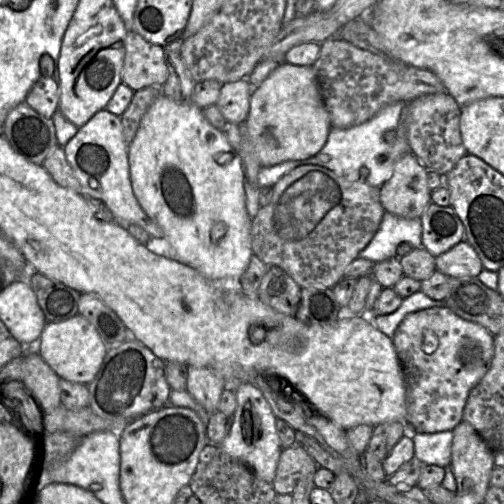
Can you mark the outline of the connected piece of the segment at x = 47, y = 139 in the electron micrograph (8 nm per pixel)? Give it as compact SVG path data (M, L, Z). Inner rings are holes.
M25 102L8 113L2 136L15 152L37 165L42 165L59 145L52 119L40 115Z

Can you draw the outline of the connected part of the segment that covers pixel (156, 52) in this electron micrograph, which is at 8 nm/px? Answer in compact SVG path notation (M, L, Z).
M127 31L122 82L133 91L163 86L168 77L164 48L151 43L133 31Z

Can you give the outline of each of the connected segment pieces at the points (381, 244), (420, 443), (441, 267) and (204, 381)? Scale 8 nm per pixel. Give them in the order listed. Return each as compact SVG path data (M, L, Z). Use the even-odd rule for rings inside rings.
M385 211L379 229L370 243L360 252L359 258L364 258L373 263L377 263L397 257L397 247L403 242L409 243L413 249L423 247L421 218L405 219Z
M453 430L411 434L414 441L415 457L425 465L437 465L445 468L445 477L441 485L451 492L456 492L457 483L450 466Z
M461 241L447 252L436 256L436 270L449 277L478 277L483 265L474 248Z
M188 367L187 392L208 414L217 412L223 378L213 369Z

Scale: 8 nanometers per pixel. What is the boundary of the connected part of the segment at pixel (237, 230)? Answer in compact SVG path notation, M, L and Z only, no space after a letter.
M162 93L155 99L143 116L137 133L128 146L128 161L130 181L134 195L144 212L162 229L163 238L166 239L173 248L177 261L194 268L214 283L237 282L239 277L246 270L253 255L251 245L252 218L248 215L246 210L244 189L245 171L242 160L238 152L230 145L222 131L212 126L205 118L202 109L192 103L191 100L176 102Z

